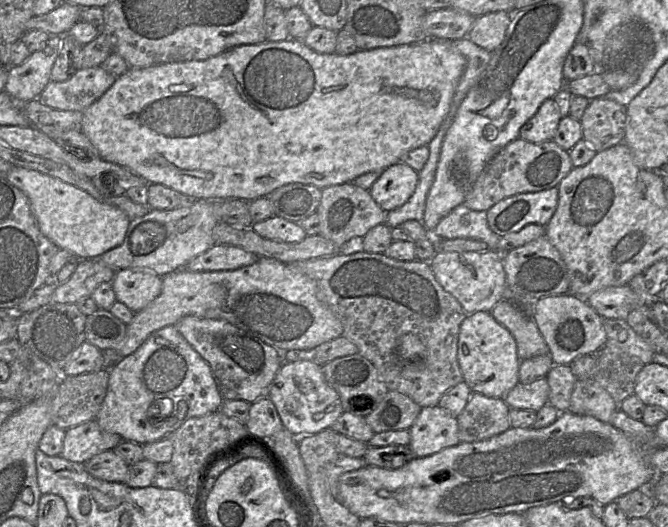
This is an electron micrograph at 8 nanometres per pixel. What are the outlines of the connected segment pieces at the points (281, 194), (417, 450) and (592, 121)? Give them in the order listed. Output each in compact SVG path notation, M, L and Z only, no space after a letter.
M291 183L267 195L274 215L298 223L314 213L322 197L322 189L309 184Z
M438 405L422 407L409 431L409 446L416 457L430 456L460 443L457 418Z
M603 97L590 100L580 119L582 140L596 152L624 142L627 106Z

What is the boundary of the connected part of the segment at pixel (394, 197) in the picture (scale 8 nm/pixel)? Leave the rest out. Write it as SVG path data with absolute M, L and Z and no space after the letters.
M397 162L384 169L369 189L373 200L386 212L405 204L413 195L419 173Z

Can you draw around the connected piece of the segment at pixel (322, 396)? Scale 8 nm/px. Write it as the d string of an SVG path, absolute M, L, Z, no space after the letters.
M307 360L283 362L267 389L284 427L293 435L314 435L330 428L344 412L340 396L327 382L322 366Z

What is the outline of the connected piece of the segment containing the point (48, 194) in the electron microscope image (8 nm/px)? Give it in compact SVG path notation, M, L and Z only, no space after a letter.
M13 166L5 178L28 197L40 231L59 249L73 252L77 259L98 259L123 242L131 219L122 210L36 170Z

